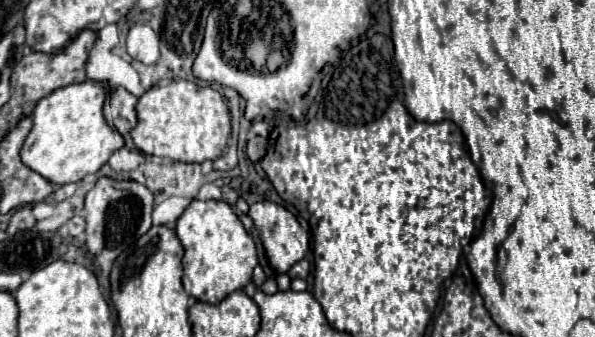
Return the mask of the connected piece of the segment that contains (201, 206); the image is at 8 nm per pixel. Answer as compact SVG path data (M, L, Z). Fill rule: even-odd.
M194 199L176 223L176 235L184 245L184 289L198 301L220 303L228 293L244 289L252 279L252 269L258 265L256 245L246 233L238 215L226 201Z

